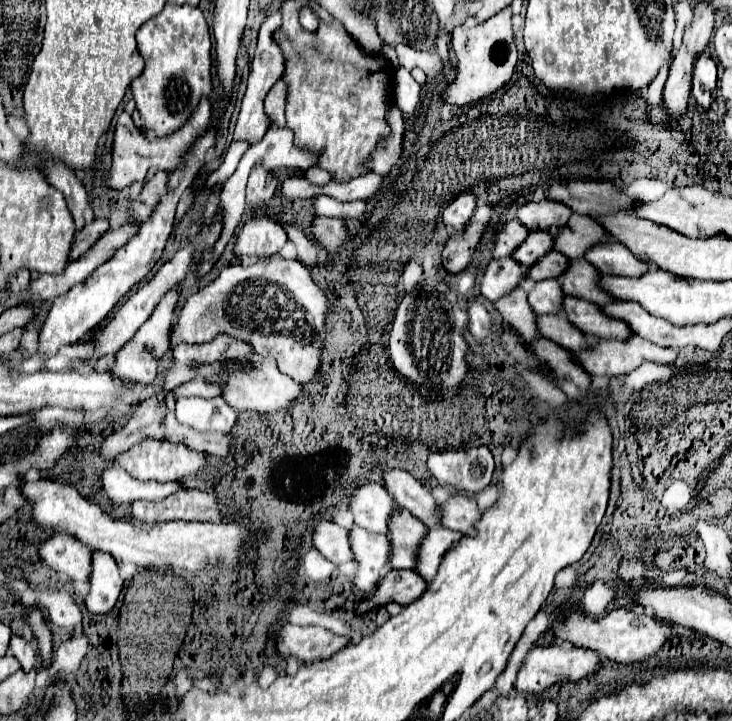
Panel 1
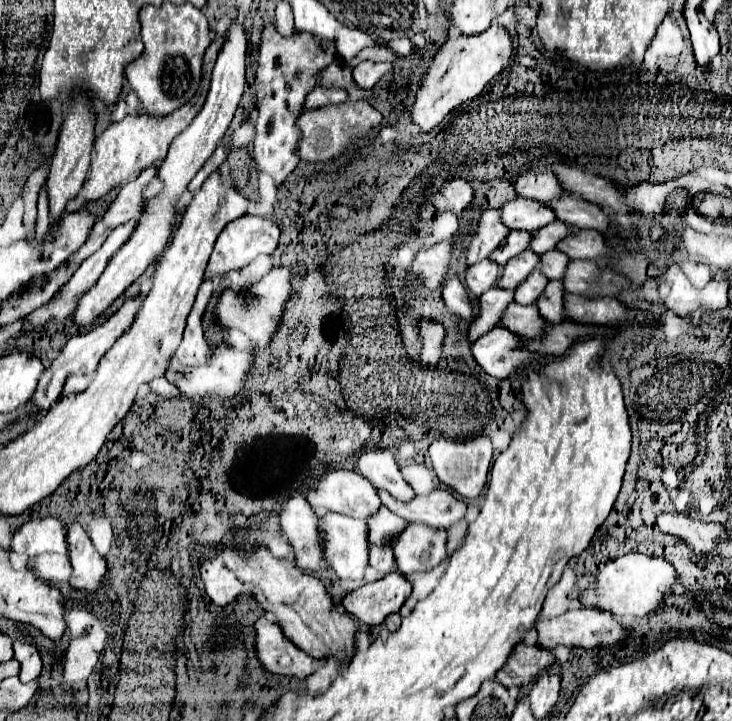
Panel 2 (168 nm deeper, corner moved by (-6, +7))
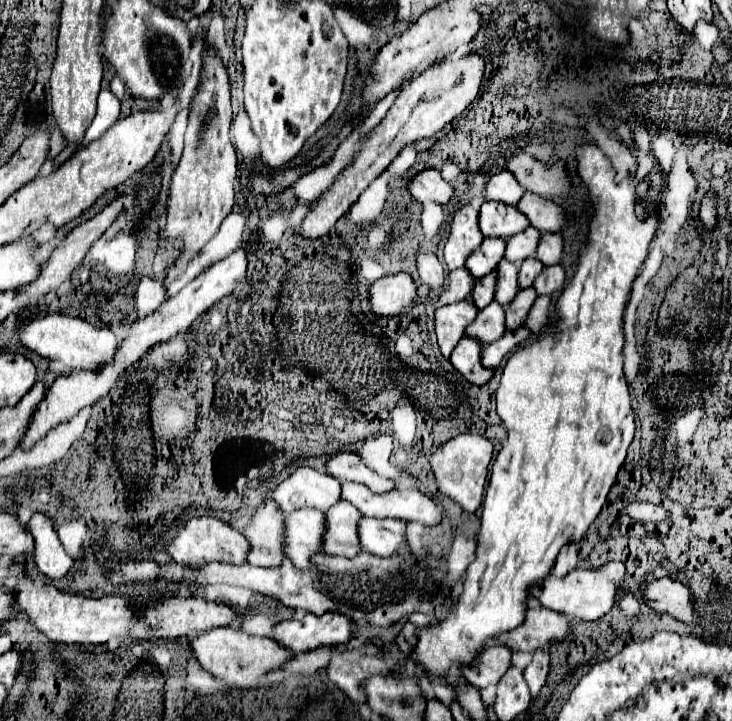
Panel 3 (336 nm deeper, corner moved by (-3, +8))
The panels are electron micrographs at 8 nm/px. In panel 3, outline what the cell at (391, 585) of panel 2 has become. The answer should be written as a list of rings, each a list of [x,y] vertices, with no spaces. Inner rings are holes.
[[[326,612],[322,616],[306,614],[300,622],[278,622],[268,638],[282,644],[292,652],[292,656],[296,656],[300,652],[316,650],[320,646],[336,646],[338,642],[348,642],[350,626],[352,620],[338,612]]]

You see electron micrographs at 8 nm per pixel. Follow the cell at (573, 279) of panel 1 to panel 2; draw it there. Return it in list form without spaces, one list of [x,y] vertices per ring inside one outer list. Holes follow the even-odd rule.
[[[553,249],[553,251],[547,251],[545,255],[541,255],[541,265],[539,267],[549,279],[561,281],[565,271],[567,271],[567,263],[569,263],[567,255],[563,255],[561,251]]]

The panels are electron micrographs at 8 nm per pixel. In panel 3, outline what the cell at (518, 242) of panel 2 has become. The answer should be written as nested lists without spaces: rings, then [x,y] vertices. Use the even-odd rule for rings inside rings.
[[[484,238],[480,248],[468,256],[466,270],[474,276],[474,280],[484,278],[486,274],[490,274],[496,268],[496,264],[502,260],[502,256],[504,256],[504,240],[502,238]]]

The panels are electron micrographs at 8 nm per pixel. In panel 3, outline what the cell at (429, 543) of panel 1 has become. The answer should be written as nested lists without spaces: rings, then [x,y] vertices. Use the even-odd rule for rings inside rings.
[[[360,518],[360,544],[376,556],[392,556],[404,540],[404,522],[392,518]]]

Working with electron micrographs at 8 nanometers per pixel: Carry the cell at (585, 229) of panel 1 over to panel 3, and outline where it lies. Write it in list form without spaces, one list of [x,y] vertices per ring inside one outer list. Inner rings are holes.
[[[526,228],[524,232],[514,234],[512,238],[506,240],[504,258],[510,262],[522,262],[522,260],[534,256],[536,246],[538,246],[538,238],[540,238],[540,232],[534,228]]]

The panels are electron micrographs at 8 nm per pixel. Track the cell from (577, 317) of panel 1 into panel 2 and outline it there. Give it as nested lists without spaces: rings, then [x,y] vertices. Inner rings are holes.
[[[551,281],[543,295],[537,301],[539,313],[547,319],[547,323],[557,325],[565,323],[565,293],[563,293],[563,283],[561,281]]]

